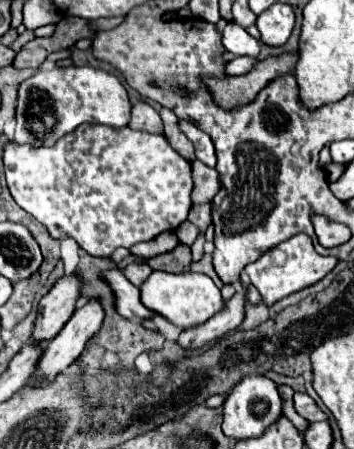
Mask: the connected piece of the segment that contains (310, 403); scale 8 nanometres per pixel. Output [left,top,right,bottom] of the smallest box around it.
[294,392,328,422]

